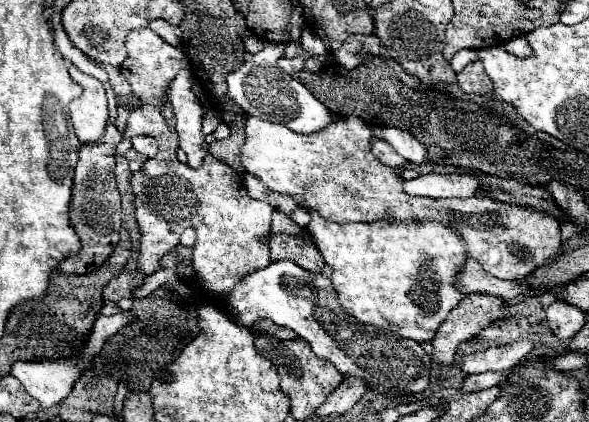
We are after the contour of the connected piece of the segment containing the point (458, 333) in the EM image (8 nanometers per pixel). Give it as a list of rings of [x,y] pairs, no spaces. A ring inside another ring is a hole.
[[[481,293],[463,295],[459,305],[449,313],[447,321],[439,327],[439,333],[437,333],[435,341],[431,343],[435,363],[439,367],[451,367],[453,361],[455,361],[455,353],[463,343],[467,343],[473,337],[477,337],[485,327],[489,327],[489,323],[495,323],[495,321],[499,321],[499,319],[503,319],[507,315],[509,315],[509,309],[505,305],[505,299],[499,297],[499,295],[481,295]]]

